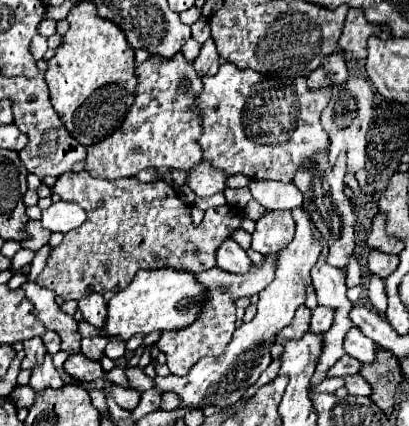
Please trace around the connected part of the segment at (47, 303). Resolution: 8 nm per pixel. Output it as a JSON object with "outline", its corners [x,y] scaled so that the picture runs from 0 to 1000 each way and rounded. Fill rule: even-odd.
{"outline":[[[56,664],[51,678],[61,683],[66,702],[86,716],[86,744],[125,777],[144,782],[149,791],[149,819],[154,824],[193,824],[193,782],[188,782],[188,754],[154,735],[149,721],[134,711],[134,688],[125,678],[95,674],[90,664]]]}

